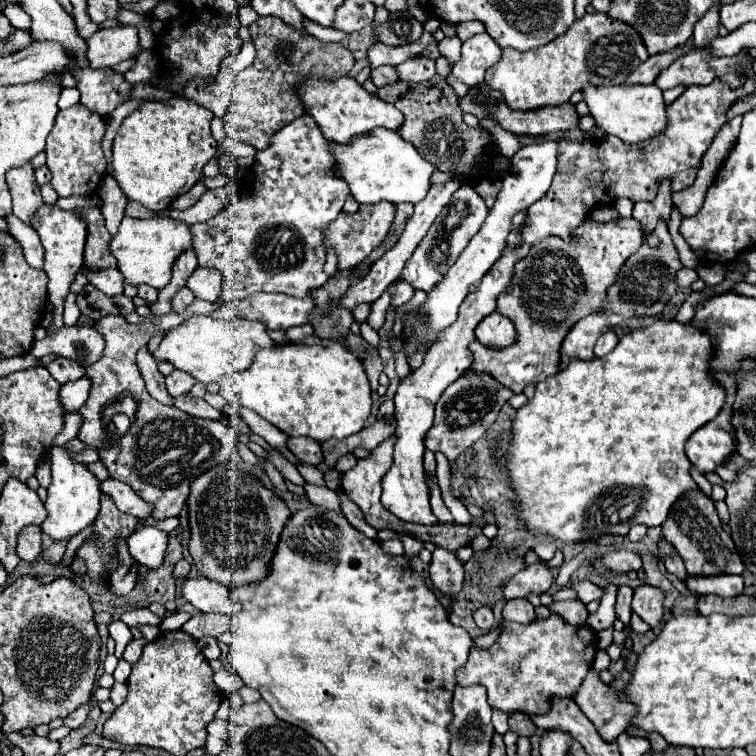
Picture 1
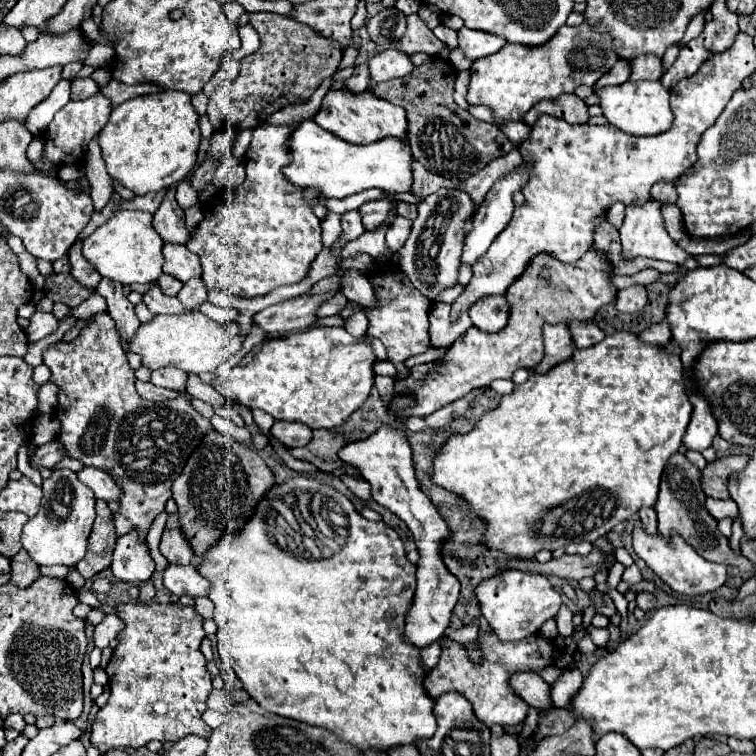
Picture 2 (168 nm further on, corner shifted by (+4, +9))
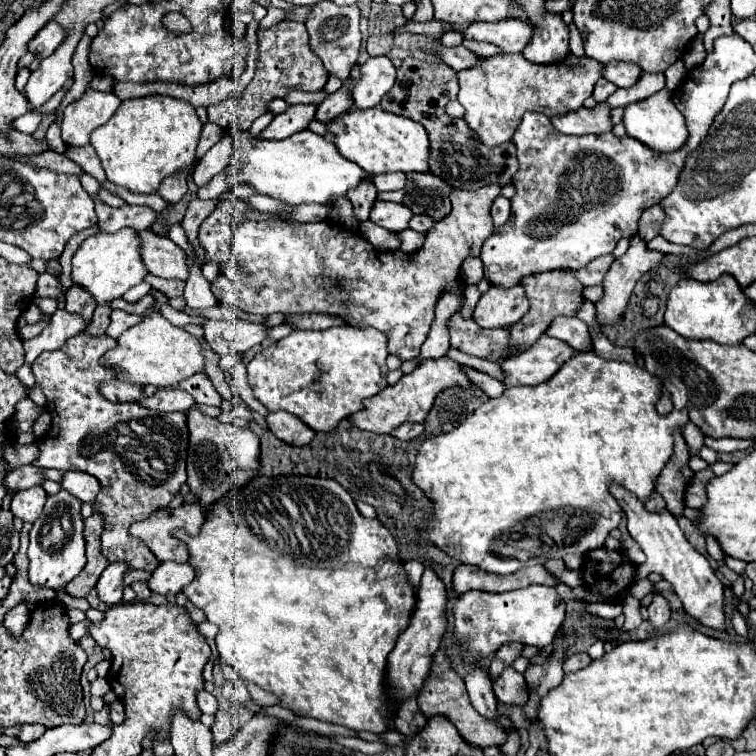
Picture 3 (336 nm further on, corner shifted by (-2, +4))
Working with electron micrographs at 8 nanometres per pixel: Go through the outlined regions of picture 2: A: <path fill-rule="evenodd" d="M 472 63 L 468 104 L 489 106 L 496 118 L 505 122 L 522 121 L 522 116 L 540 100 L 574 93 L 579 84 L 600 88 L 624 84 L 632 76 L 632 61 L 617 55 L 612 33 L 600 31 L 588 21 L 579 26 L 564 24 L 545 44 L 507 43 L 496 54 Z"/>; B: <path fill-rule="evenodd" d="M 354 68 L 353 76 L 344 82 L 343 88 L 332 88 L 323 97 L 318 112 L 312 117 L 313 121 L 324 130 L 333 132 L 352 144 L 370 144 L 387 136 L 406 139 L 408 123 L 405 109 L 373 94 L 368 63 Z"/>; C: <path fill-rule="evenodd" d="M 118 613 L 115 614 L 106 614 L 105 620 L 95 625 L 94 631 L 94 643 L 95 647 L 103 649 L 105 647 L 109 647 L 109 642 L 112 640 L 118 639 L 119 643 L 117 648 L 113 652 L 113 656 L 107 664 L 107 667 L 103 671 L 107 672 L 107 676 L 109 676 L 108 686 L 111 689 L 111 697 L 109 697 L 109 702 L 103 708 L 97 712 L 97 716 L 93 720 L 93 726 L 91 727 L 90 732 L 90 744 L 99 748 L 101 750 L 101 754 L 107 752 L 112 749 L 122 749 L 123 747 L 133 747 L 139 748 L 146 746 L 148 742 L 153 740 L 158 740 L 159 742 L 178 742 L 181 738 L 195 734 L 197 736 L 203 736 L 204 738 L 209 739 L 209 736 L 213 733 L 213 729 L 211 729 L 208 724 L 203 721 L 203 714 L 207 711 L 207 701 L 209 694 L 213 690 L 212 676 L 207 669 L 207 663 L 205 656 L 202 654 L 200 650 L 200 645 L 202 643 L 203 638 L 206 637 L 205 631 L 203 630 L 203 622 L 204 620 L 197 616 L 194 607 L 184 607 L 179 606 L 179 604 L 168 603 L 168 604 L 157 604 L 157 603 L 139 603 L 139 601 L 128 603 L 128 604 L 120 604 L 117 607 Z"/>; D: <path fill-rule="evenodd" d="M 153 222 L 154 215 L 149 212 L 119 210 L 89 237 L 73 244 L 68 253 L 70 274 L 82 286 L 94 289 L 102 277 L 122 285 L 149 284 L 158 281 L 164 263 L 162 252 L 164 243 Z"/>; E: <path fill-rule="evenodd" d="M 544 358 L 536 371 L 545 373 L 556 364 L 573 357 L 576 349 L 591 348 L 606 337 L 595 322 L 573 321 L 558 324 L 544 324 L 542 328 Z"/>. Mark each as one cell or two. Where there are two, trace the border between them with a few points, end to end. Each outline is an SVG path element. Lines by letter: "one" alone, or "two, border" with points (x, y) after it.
A: two, border (620, 58), (594, 84), (595, 86)
B: two, border (344, 87), (353, 91), (362, 91), (370, 88)
C: two, border (115, 615), (124, 622), (124, 628), (118, 634), (118, 638)
D: two, border (84, 240), (81, 248), (82, 254), (101, 277)
E: two, border (570, 323), (569, 329), (576, 348)

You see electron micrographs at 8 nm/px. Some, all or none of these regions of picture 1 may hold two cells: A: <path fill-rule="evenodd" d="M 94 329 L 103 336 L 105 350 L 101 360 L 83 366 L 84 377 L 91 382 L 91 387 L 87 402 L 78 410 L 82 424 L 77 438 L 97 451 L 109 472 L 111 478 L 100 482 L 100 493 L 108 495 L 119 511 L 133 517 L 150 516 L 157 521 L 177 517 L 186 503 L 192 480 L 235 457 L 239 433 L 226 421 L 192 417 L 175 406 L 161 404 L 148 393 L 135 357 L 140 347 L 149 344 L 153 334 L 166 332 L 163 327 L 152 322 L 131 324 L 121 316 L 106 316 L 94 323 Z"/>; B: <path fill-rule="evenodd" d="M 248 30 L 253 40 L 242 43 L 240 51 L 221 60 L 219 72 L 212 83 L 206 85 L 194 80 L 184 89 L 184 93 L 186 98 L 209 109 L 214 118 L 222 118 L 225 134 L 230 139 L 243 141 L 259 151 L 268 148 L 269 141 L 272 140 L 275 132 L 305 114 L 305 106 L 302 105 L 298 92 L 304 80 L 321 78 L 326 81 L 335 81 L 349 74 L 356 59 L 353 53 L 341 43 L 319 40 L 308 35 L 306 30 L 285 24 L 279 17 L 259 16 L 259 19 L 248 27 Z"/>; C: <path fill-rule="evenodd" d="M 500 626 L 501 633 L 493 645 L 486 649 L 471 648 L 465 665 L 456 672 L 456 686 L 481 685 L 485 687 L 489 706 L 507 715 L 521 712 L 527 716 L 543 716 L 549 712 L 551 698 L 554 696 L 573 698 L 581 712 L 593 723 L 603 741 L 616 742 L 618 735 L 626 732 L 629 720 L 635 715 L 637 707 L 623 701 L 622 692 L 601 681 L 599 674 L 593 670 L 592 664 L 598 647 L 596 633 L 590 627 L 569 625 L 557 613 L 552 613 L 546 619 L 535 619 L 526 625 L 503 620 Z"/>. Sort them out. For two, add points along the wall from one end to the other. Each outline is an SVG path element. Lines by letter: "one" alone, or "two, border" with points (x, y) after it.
A: two, border (111, 478), (124, 482), (148, 503), (151, 506), (150, 515)
B: two, border (252, 41), (255, 58), (235, 76), (230, 100), (222, 118)
C: two, border (591, 668), (580, 683), (574, 697)

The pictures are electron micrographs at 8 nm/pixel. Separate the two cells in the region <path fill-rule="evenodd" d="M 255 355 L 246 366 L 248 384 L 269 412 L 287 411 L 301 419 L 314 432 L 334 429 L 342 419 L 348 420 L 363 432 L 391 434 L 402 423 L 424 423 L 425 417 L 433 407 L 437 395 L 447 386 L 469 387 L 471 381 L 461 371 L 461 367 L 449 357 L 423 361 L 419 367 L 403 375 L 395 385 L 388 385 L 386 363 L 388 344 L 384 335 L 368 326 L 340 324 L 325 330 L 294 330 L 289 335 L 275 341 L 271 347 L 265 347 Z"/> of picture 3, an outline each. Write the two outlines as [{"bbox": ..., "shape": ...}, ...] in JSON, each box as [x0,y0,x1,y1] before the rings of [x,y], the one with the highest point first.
[{"bbox":[246,324,388,432],"shape":[[[340,324],[325,330],[294,330],[262,350],[246,366],[248,384],[254,397],[269,412],[287,411],[301,419],[314,432],[334,429],[339,421],[362,410],[364,400],[377,395],[388,386],[388,344],[384,335],[375,328]]]},{"bbox":[348,356,471,435],"shape":[[[447,356],[438,360],[423,361],[412,373],[403,375],[395,385],[388,385],[377,395],[364,400],[364,408],[351,414],[348,420],[354,428],[359,428],[363,432],[388,435],[402,423],[423,424],[437,395],[447,389],[447,386],[469,387],[471,384],[459,364]]]}]

